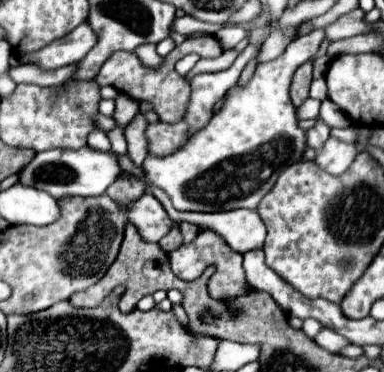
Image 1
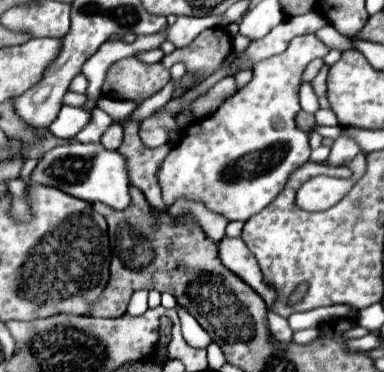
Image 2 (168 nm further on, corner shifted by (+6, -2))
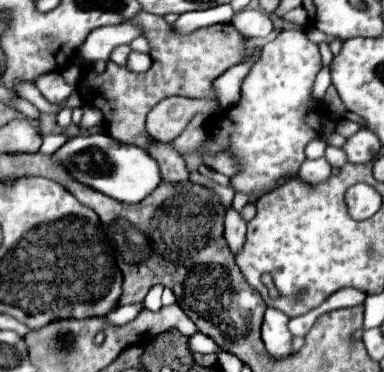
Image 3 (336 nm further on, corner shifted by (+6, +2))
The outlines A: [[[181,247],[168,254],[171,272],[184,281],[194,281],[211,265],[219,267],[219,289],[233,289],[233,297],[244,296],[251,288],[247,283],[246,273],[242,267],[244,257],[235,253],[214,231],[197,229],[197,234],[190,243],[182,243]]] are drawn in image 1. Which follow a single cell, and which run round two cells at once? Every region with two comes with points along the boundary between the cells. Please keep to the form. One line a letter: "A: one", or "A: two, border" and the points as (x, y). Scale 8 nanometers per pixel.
A: one

